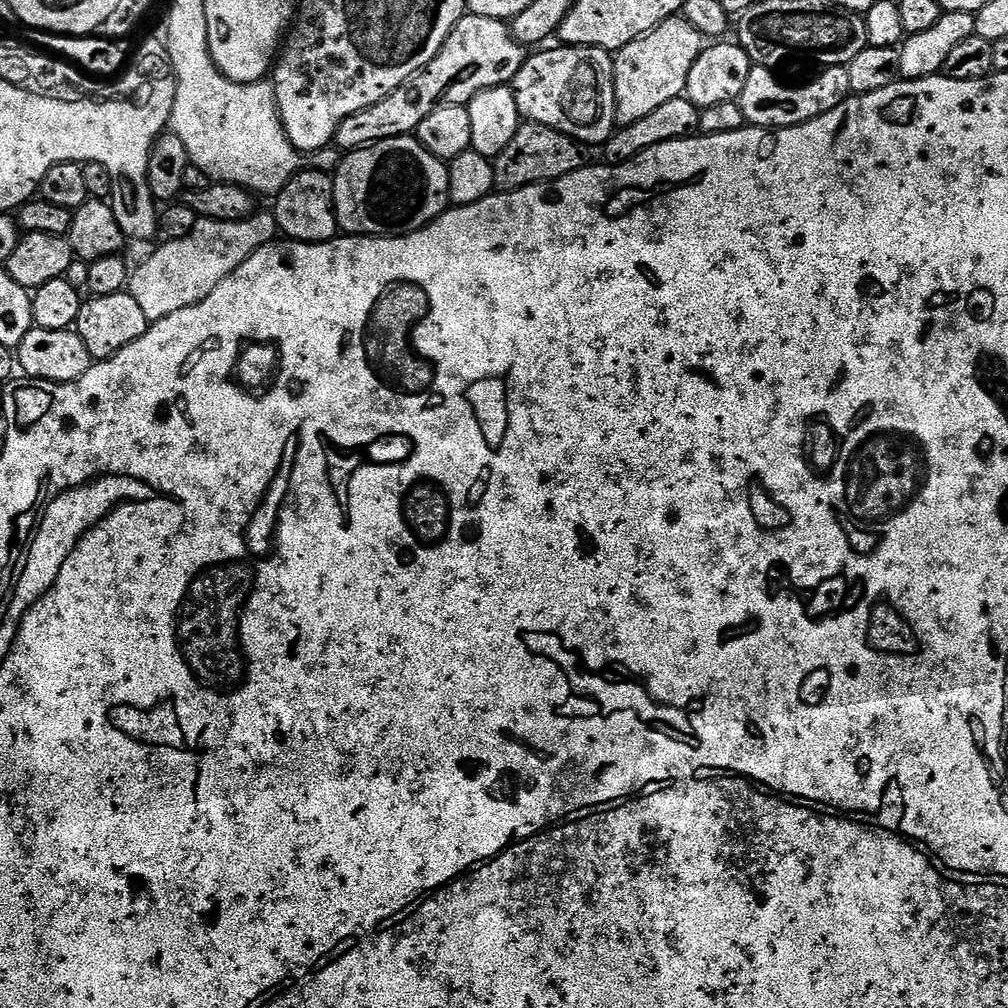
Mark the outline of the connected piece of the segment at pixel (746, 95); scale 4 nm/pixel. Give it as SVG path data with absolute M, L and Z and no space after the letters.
M753 66L750 78L746 78L746 90L742 90L738 103L745 121L751 127L769 130L793 128L834 110L853 95L847 67L825 68L819 74L813 75L813 80L801 88L791 88L790 85L776 80L776 76L777 73L771 68Z

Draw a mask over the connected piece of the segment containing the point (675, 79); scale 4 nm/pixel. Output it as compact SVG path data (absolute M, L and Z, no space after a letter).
M677 14L669 20L663 20L654 30L640 36L634 42L615 49L614 52L614 94L616 95L616 123L623 126L630 122L638 122L638 118L646 118L658 106L670 102L670 98L684 95L686 78L690 78L690 69L694 62L698 62L701 52L706 47L706 38L690 22L684 20L683 15Z

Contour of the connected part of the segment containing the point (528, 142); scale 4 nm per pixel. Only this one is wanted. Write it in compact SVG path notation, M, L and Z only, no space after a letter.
M521 123L510 146L494 160L494 182L500 192L513 192L531 184L550 184L566 174L574 174L589 163L589 149L573 136L562 134L550 126Z

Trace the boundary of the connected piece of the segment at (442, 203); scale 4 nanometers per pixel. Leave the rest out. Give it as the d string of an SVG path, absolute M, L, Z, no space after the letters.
M415 135L395 136L379 140L376 144L369 144L362 148L357 148L355 152L347 153L343 157L340 169L332 176L332 193L334 194L334 206L336 207L336 222L341 233L349 236L405 236L407 232L416 232L419 228L424 228L432 221L438 219L449 207L448 198L448 164L445 161L434 158L426 146L418 143Z

